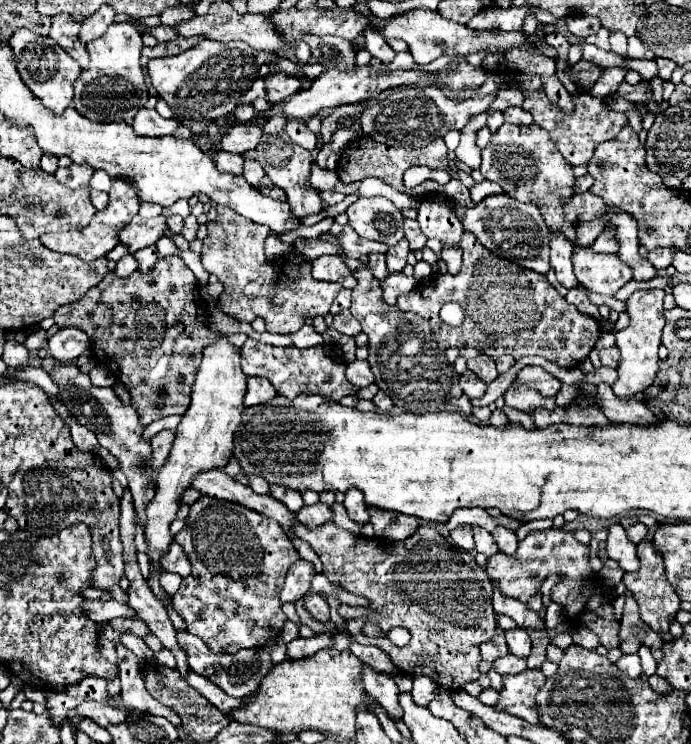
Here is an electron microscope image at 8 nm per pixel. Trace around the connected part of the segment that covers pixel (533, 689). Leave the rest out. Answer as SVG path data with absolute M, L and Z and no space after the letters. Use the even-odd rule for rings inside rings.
M527 668L519 674L505 674L503 676L503 690L499 690L499 702L495 704L497 710L519 716L527 720L529 724L541 724L539 708L535 702L535 694L545 684L547 676L541 672L541 668Z

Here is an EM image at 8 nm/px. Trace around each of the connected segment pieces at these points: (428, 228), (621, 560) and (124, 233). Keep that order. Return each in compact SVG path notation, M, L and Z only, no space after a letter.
M425 200L417 210L417 222L427 238L437 238L441 244L457 246L463 236L461 222L455 220L453 210L445 204Z
M619 522L609 526L609 536L607 536L607 548L605 550L607 550L609 558L613 558L625 572L635 572L639 568L637 548L627 538L627 532Z
M135 216L123 230L121 230L121 244L125 244L131 254L141 250L141 248L147 248L147 246L153 246L161 236L165 236L165 232L169 230L167 226L167 216L157 216L157 218L151 218L151 220L143 220L141 216Z

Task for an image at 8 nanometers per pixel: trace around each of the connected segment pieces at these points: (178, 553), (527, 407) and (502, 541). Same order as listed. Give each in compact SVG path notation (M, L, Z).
M173 542L169 546L169 550L161 554L159 564L165 572L175 572L179 576L189 576L189 572L191 572L191 564L189 564L183 548L177 542Z
M511 386L505 392L505 406L511 406L515 410L521 410L525 414L535 412L537 408L547 408L553 410L555 408L555 398L551 396L541 396L537 390L533 388L525 388L525 386Z
M497 526L491 534L493 534L493 538L497 540L499 550L501 550L503 554L513 556L513 552L517 552L519 540L517 540L517 534L515 534L513 530L509 530L509 528L505 528L505 526Z

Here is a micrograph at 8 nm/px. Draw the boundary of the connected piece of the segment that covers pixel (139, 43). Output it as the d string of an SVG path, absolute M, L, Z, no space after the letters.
M131 22L111 24L107 32L91 42L87 50L91 56L89 70L83 70L75 82L75 110L95 122L131 122L133 116L149 100L149 90L145 84L145 72L139 64L143 48L143 36Z

